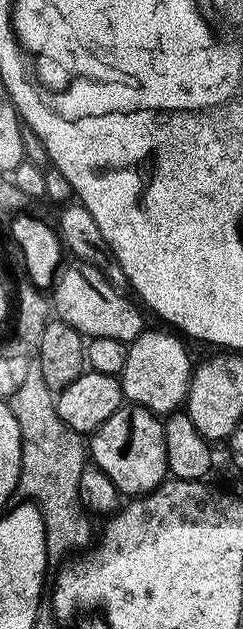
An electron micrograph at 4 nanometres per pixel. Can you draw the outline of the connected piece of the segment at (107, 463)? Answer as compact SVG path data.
M124 403L88 439L88 455L124 497L139 497L153 491L167 478L163 420L144 406Z

